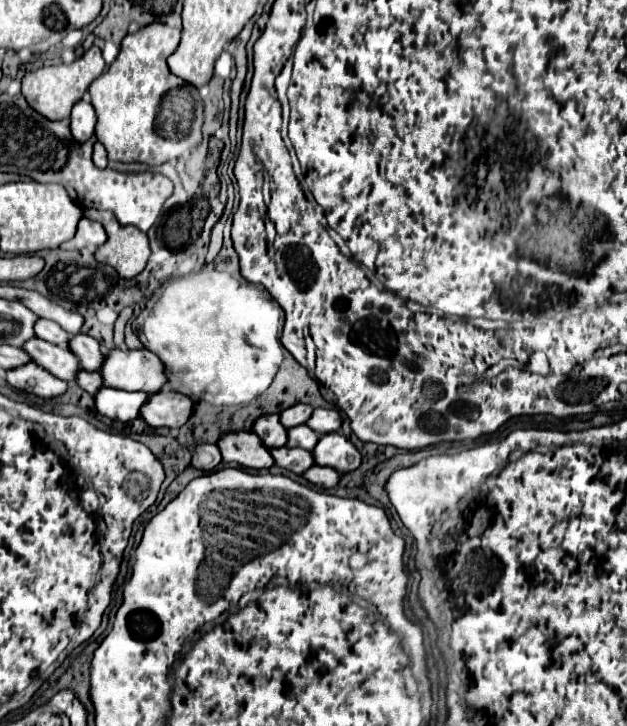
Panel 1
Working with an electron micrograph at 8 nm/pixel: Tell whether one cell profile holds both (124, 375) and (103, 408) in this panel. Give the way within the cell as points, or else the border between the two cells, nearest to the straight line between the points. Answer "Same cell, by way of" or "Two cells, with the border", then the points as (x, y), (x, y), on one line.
Two cells, with the border (102, 387), (128, 390), (129, 392), (141, 391), (147, 393), (148, 395)

